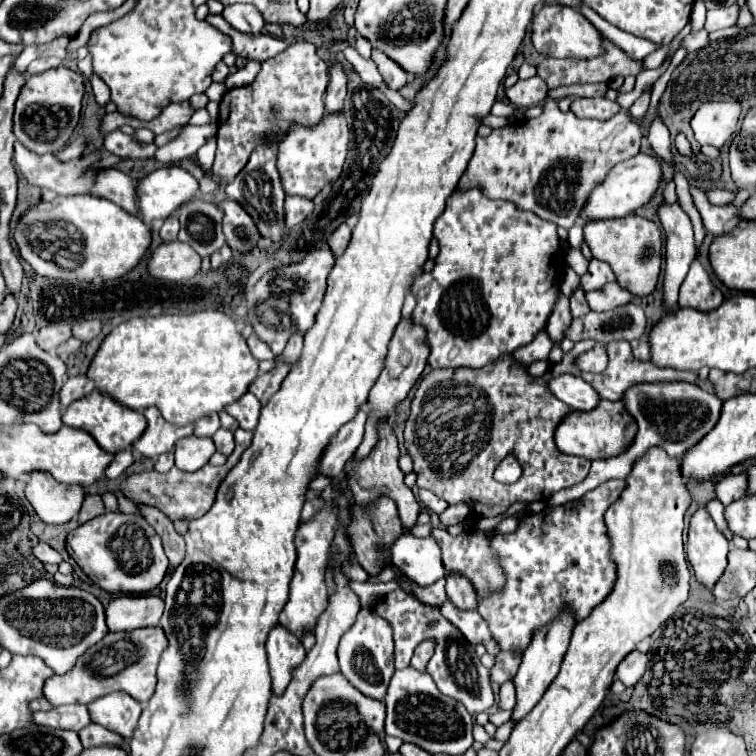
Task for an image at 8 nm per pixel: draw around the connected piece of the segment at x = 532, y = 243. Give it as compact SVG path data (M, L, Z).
M470 188L470 190L456 190L452 194L452 198L448 198L448 206L446 206L444 214L436 220L434 238L440 244L440 254L434 260L434 268L430 272L418 274L410 286L410 292L416 296L416 308L412 312L412 322L426 328L426 344L430 346L428 364L432 368L474 368L474 370L478 370L478 368L494 362L496 358L500 358L504 354L512 354L516 348L530 344L536 338L536 334L546 328L546 322L548 322L548 318L554 310L554 304L558 300L558 294L560 294L560 274L564 270L564 256L558 256L562 250L562 244L560 244L554 222L542 220L528 210L520 210L514 202L492 200L482 192L482 188Z

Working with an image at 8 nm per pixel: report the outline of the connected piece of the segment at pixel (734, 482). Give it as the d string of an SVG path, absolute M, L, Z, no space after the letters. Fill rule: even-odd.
M726 474L720 480L716 480L714 486L716 498L728 506L730 502L738 500L746 492L746 474Z

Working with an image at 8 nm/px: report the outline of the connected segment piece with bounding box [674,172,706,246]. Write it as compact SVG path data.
M676 172L674 182L676 182L676 194L678 194L678 202L680 202L682 210L686 210L686 212L688 212L688 216L690 216L690 220L692 220L692 226L694 226L694 234L696 234L696 246L700 246L700 242L702 242L702 238L704 238L706 230L704 230L702 218L700 218L700 214L698 214L698 210L696 210L694 202L692 202L690 188L688 188L688 180L686 180L686 178L684 178L680 172Z

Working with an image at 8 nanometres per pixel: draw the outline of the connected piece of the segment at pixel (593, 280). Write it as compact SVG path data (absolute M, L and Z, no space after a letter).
M592 260L588 266L588 272L582 276L582 288L588 290L598 290L600 286L606 286L614 282L614 272L606 262Z

